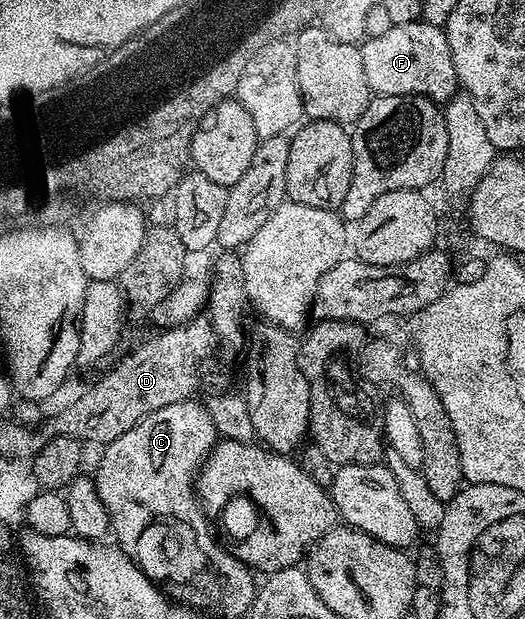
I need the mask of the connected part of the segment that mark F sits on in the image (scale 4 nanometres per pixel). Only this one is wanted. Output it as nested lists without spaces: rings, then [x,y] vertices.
[[[421,18],[407,24],[391,24],[384,34],[367,36],[360,47],[364,58],[364,78],[368,78],[371,93],[379,96],[427,96],[432,101],[445,102],[459,91],[456,66],[452,62],[452,50],[445,31],[424,23]]]

